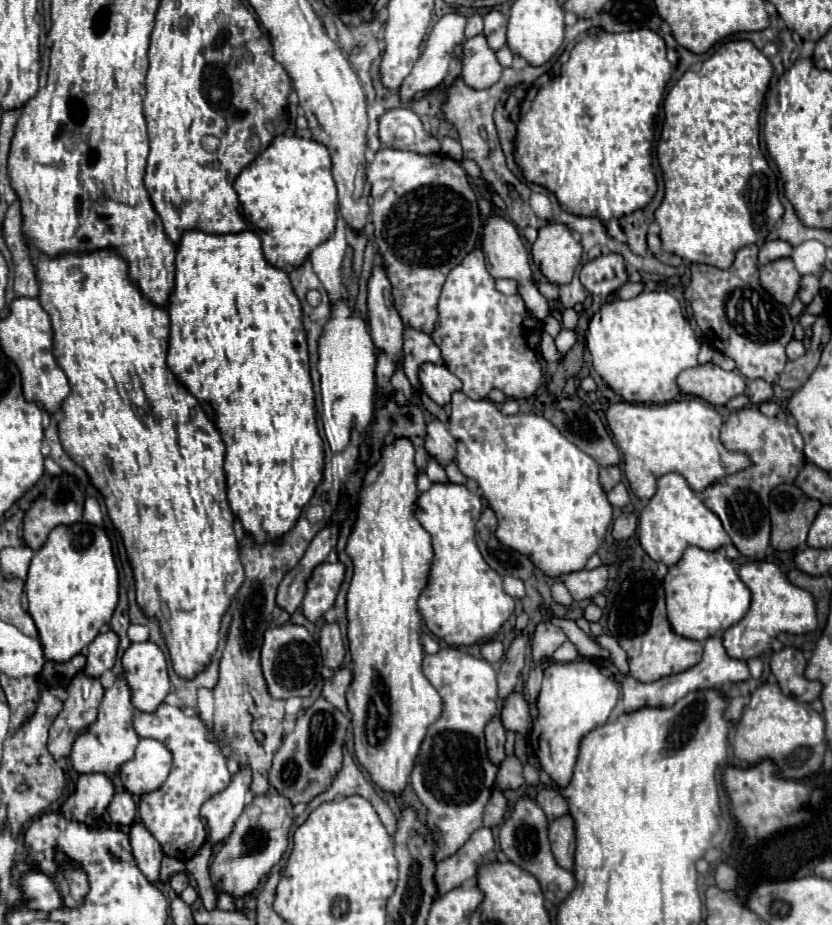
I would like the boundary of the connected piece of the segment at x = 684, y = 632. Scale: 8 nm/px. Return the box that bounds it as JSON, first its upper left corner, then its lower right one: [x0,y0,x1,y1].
[664,546,750,640]

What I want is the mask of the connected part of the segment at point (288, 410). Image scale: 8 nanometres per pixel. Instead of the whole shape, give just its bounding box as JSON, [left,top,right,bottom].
[168,230,324,542]

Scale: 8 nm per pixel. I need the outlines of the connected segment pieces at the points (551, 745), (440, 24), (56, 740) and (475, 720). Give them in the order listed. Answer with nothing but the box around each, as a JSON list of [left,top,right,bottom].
[[530,658,618,788],[400,12,466,100],[48,672,104,760],[410,648,498,862]]

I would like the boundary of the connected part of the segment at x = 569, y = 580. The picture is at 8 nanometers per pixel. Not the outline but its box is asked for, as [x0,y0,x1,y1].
[562,566,608,600]

